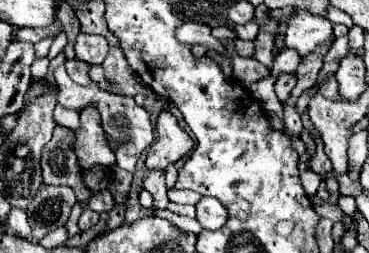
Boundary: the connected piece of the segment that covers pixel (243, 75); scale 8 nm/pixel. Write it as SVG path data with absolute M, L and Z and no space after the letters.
M222 40L221 42L232 55L232 72L234 72L234 76L244 86L250 86L256 80L268 78L268 70L266 70L264 64L260 64L256 58L242 58L242 56L238 56L232 40Z

